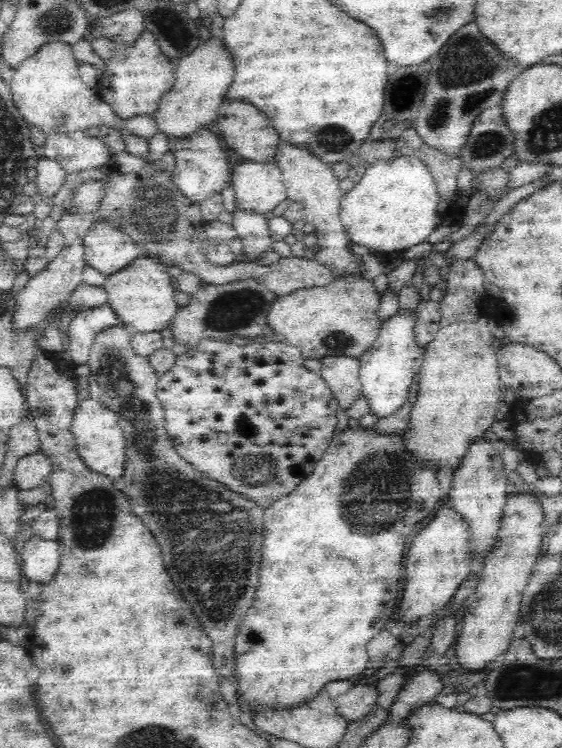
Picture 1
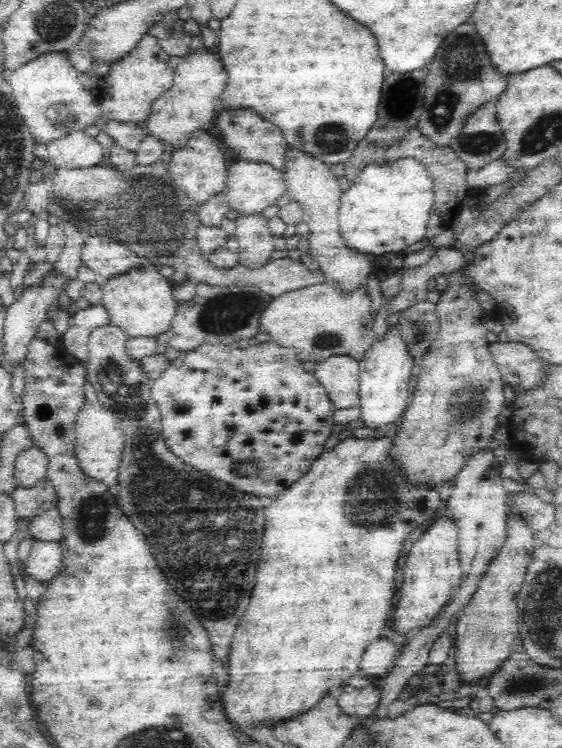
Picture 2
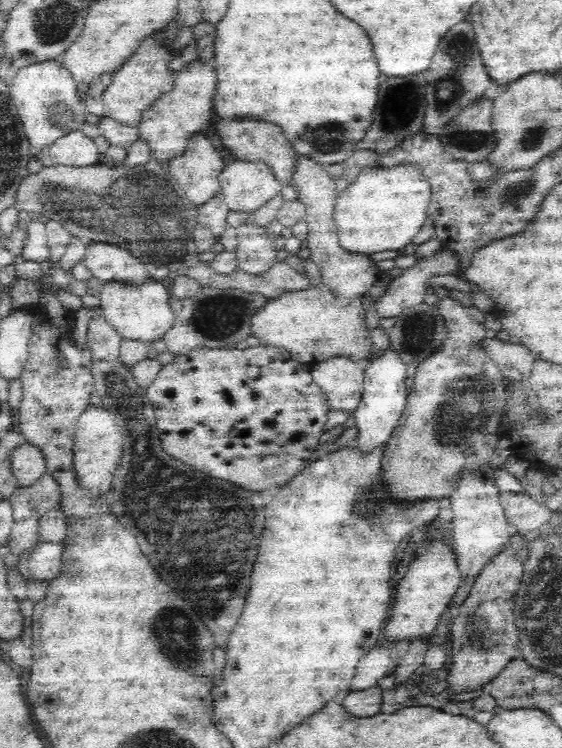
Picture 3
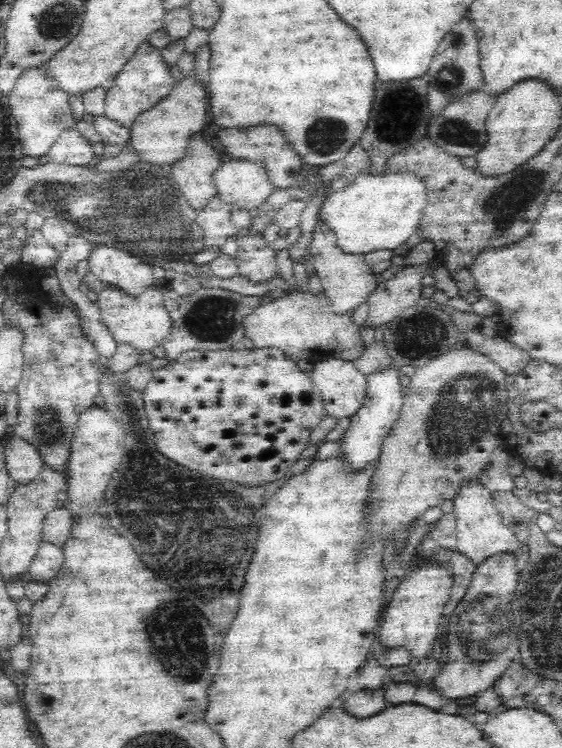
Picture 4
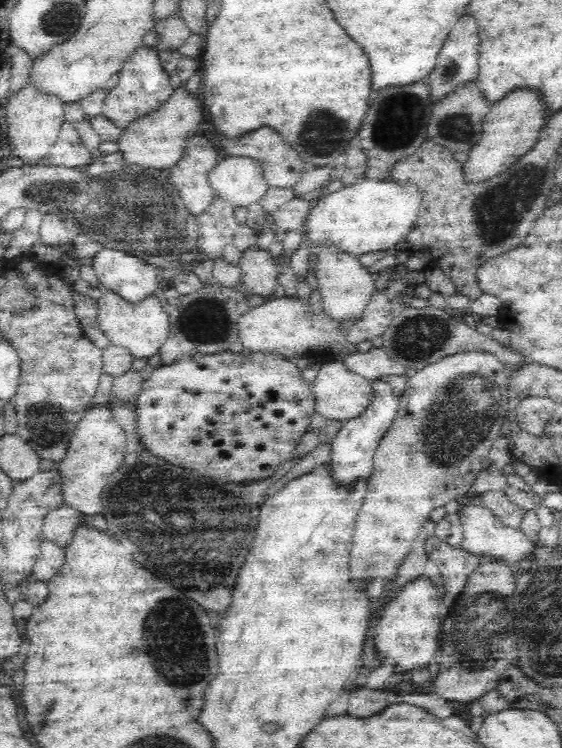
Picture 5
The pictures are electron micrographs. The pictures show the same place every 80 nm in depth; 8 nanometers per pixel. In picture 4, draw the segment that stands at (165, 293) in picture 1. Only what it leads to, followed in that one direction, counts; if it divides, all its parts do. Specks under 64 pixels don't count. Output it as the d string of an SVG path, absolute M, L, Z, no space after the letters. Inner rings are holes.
M107 285L98 293L97 305L100 308L100 320L117 345L130 345L140 354L151 352L163 344L171 333L171 318L163 303L163 288L151 287L144 290L138 298L129 297L119 288Z

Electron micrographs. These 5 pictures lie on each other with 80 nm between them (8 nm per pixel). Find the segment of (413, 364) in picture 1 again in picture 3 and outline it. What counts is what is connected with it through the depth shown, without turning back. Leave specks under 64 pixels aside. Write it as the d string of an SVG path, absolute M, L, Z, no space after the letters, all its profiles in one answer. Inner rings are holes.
M389 348L384 352L384 356L367 363L364 369L362 398L356 410L351 414L355 420L356 438L354 438L353 450L356 450L356 453L370 455L385 447L392 432L397 428L407 399L406 367L407 365Z

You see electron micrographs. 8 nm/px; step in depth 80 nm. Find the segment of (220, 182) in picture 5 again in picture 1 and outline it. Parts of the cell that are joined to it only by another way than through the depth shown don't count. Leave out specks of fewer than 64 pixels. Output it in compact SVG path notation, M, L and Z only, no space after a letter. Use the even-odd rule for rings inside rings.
M241 162L231 169L229 182L234 190L235 208L242 212L265 215L287 199L282 172L274 163Z

